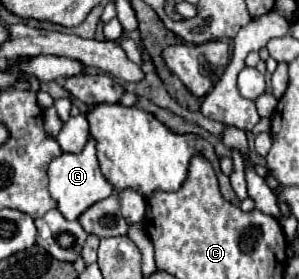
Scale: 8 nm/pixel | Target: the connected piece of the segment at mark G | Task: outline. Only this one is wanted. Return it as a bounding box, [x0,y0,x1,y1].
[49,137,113,219]

